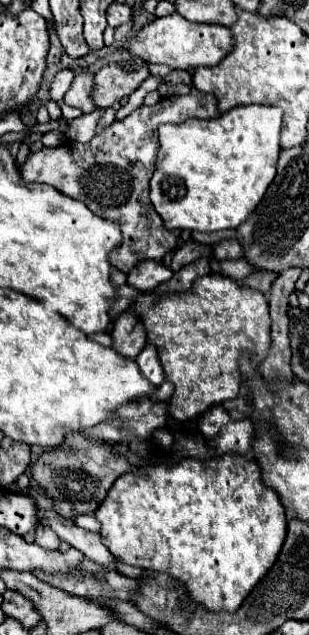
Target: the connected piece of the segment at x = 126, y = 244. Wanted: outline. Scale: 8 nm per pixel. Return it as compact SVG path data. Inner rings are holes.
M191 90L187 96L161 98L155 106L141 106L133 110L127 118L115 120L103 134L95 136L91 142L63 142L57 148L41 148L29 154L21 168L25 182L45 182L57 188L61 194L81 200L91 212L103 220L111 220L121 226L123 244L111 252L111 264L123 272L129 272L141 260L161 262L167 252L175 248L175 242L182 230L167 230L161 216L155 212L149 200L149 178L155 164L141 164L137 150L147 142L155 140L157 126L171 122L179 124L187 118L215 118L219 116L217 100L211 94Z

